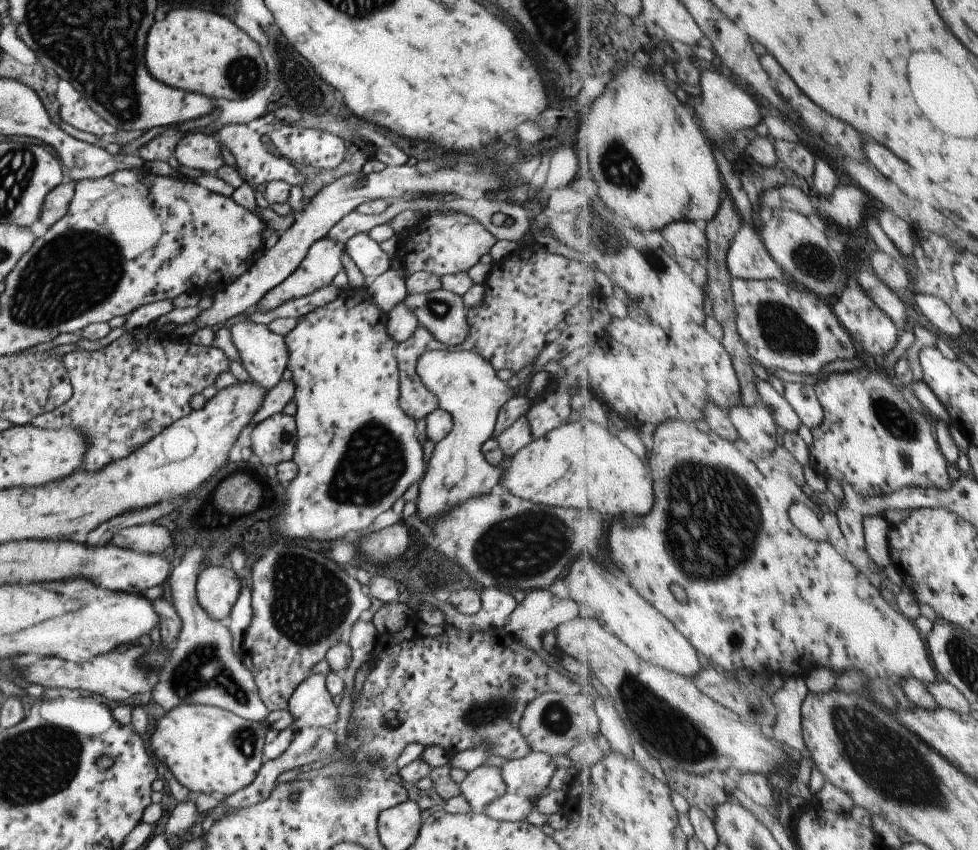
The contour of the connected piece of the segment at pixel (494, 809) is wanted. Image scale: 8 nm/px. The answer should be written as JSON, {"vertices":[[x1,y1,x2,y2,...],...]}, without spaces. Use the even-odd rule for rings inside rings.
{"vertices":[[506,792,483,807,485,816,496,821,525,821,533,802,515,793]]}

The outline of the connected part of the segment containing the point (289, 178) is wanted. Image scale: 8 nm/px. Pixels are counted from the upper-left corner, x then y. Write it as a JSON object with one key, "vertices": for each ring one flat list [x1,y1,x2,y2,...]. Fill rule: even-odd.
{"vertices":[[261,118,253,119,246,123,231,123,223,125,219,128,219,146,229,150,235,166,237,166,238,175,241,181,248,185,263,184,269,181,283,181,289,186,303,184,304,176,293,166,284,156,273,153,272,150,265,149,263,144,263,134,269,130]]}

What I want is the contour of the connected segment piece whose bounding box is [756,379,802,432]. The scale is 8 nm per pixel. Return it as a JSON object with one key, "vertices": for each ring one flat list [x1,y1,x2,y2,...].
{"vertices":[[757,379,756,385,761,404,764,404,771,411,776,424,789,432,799,431,802,420,785,395,779,394,769,381]]}

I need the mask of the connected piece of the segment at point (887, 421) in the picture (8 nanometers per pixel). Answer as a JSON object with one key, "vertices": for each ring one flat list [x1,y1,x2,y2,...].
{"vertices":[[857,367,851,371,838,371,833,373,815,384,814,387,825,415,823,424,821,424,821,426,812,428,814,441,813,444,810,445,810,466,812,470,817,472,817,474,823,476,824,478,835,479,839,484,846,482,847,484,850,484,858,493,873,496,890,495,891,493,905,487,951,489,955,484,955,480,951,479,949,472,947,472,947,465,949,462,945,458,936,437,936,421,925,409,919,412,919,410,915,410,915,408,913,408,913,406,911,406,911,404,905,400,903,392,901,392,898,383,891,376,891,374,887,374,885,371,883,371,883,369,875,371,871,370,869,367]]}

